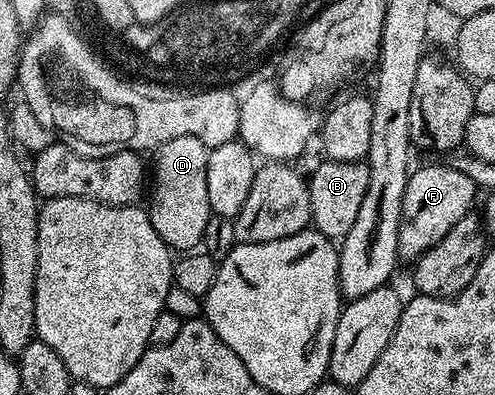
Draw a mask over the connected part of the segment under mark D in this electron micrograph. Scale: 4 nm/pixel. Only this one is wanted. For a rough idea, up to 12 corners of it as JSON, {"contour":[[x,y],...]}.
{"contour":[[180,137],[152,154],[147,212],[173,251],[201,245],[209,150]]}

